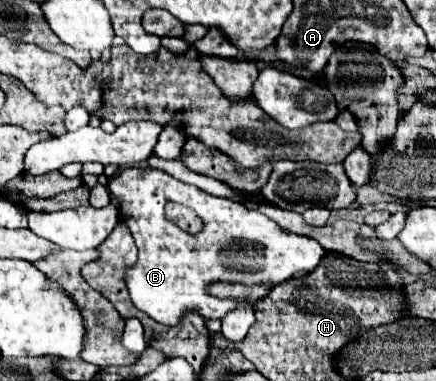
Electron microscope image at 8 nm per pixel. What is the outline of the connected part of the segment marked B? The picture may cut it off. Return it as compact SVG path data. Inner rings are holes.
M121 169L111 177L109 191L119 197L119 221L129 227L139 249L139 259L125 271L131 303L165 327L175 327L187 313L199 313L203 319L221 319L235 303L209 297L207 287L211 283L283 283L315 271L327 255L315 239L283 231L267 215L247 209L243 203L209 195L161 169ZM167 201L177 201L197 211L203 221L201 233L191 235L171 223L163 209Z

